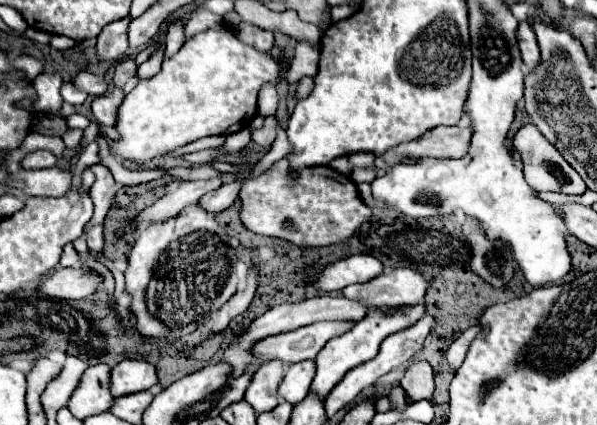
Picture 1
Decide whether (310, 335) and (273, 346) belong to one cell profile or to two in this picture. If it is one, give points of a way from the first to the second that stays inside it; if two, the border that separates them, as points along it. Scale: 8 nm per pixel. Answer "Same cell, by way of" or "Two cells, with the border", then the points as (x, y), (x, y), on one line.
Same cell, by way of (291, 338)

